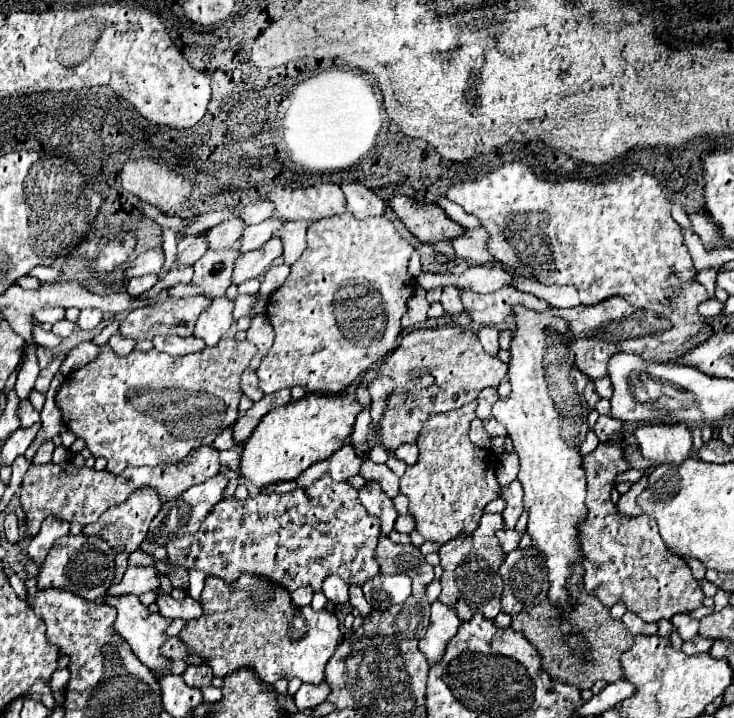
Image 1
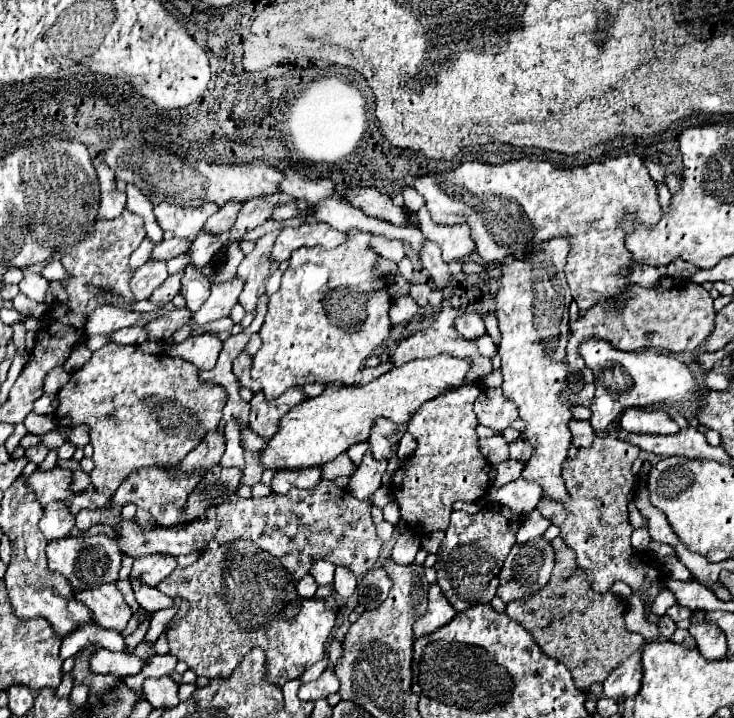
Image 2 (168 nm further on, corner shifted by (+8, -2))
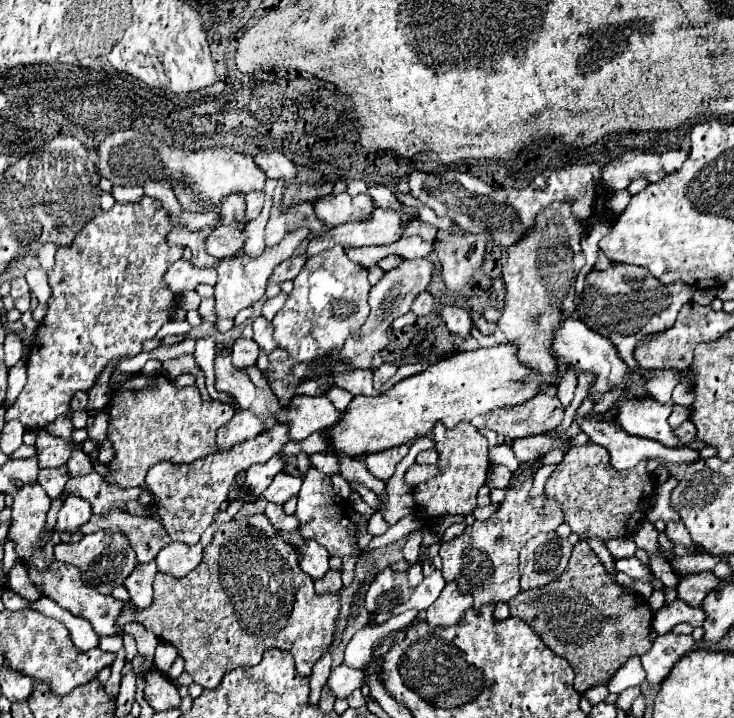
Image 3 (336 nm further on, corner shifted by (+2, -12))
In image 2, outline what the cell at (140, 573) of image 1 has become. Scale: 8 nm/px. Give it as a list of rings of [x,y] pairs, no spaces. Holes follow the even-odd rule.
[[[170,554],[140,556],[140,558],[134,560],[134,568],[132,568],[130,580],[140,578],[148,586],[158,586],[158,582],[162,582],[176,566],[178,566],[176,556],[170,556]]]

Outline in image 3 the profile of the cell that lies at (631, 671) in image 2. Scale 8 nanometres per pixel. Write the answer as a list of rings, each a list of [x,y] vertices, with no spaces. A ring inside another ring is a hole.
[[[664,634],[658,636],[652,642],[652,648],[640,656],[642,668],[646,670],[646,682],[656,686],[660,684],[670,668],[686,654],[694,650],[694,638],[692,636],[674,636],[674,634]]]

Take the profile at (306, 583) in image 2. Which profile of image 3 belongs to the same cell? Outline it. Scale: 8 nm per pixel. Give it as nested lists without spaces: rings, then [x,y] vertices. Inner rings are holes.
[[[328,570],[328,574],[326,574],[322,580],[314,582],[314,590],[316,590],[320,596],[326,594],[326,592],[330,592],[330,594],[338,594],[340,588],[342,588],[340,572],[334,572],[334,570]]]

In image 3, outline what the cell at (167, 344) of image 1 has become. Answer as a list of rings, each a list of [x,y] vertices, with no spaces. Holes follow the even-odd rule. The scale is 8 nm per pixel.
[[[222,350],[214,358],[214,372],[216,372],[216,390],[232,394],[242,408],[250,408],[256,398],[256,386],[248,378],[246,372],[234,368],[230,360],[230,352]]]

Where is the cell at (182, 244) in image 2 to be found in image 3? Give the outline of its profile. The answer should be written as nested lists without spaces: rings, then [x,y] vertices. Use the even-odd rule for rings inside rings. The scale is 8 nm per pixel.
[[[230,224],[230,226],[218,226],[204,240],[206,252],[216,256],[216,258],[234,256],[242,246],[244,246],[242,228],[234,228],[234,224]]]

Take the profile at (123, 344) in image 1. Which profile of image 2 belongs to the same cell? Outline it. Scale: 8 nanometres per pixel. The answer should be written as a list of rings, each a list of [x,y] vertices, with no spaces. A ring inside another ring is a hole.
[[[134,326],[134,328],[126,328],[120,332],[112,334],[112,342],[116,344],[142,344],[148,340],[148,332],[142,326]]]

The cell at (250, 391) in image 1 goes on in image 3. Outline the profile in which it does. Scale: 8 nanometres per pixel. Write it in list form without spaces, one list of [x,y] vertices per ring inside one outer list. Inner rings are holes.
[[[238,338],[232,346],[232,362],[238,366],[238,370],[250,370],[256,366],[258,358],[258,344],[254,340]]]

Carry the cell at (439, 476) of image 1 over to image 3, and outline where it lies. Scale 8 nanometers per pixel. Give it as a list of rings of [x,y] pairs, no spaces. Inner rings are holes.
[[[470,422],[456,424],[454,428],[446,428],[444,424],[434,424],[434,428],[430,430],[430,438],[434,438],[436,450],[440,454],[436,462],[440,474],[412,488],[414,506],[418,506],[418,516],[424,522],[428,522],[428,520],[444,518],[448,514],[464,514],[464,516],[472,514],[476,508],[476,494],[480,486],[486,484],[486,476],[490,468],[488,440]]]

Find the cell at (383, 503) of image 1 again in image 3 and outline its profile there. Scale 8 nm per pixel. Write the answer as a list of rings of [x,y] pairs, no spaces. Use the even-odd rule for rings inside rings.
[[[402,444],[402,446],[388,448],[388,450],[382,450],[382,452],[376,452],[376,454],[368,454],[366,466],[368,466],[370,474],[376,476],[382,482],[388,482],[394,474],[394,466],[406,456],[408,448],[410,448],[408,444]]]

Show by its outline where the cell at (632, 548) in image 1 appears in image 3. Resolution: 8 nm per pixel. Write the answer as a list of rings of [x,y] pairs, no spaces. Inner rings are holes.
[[[592,442],[570,448],[546,482],[546,496],[560,502],[564,524],[568,524],[580,540],[598,538],[604,544],[614,538],[628,538],[634,532],[640,518],[646,516],[652,492],[654,482],[646,472],[646,462],[618,472],[612,468],[606,448]]]

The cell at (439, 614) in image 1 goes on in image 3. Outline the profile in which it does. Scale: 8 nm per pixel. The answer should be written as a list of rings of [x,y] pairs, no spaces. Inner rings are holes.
[[[448,582],[440,592],[438,600],[428,606],[426,624],[430,624],[430,628],[458,624],[458,620],[462,620],[464,612],[470,608],[472,608],[472,596],[460,594],[456,582]]]

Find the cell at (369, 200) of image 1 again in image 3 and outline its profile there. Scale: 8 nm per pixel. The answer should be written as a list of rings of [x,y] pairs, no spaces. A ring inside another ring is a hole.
[[[278,150],[258,154],[258,156],[254,156],[254,160],[256,160],[256,164],[260,168],[264,168],[264,172],[266,172],[268,178],[284,180],[286,184],[290,184],[298,176],[296,166],[282,152],[278,152]]]

